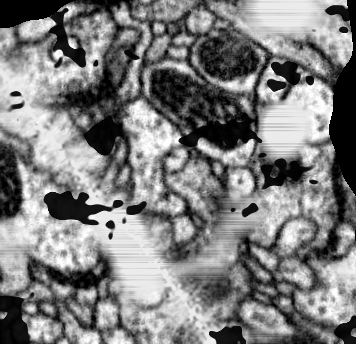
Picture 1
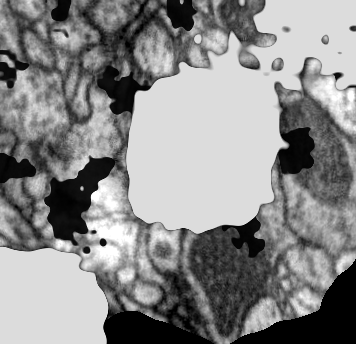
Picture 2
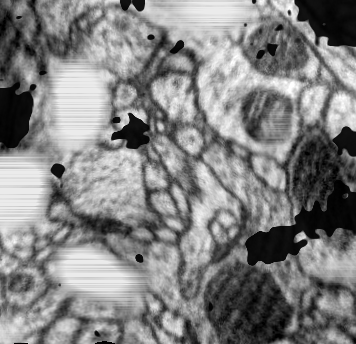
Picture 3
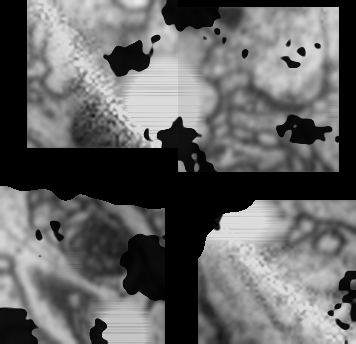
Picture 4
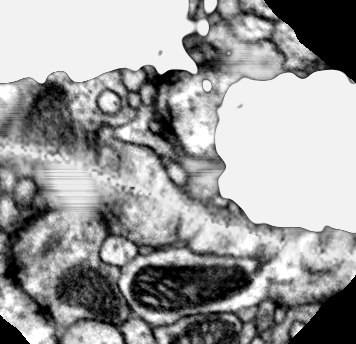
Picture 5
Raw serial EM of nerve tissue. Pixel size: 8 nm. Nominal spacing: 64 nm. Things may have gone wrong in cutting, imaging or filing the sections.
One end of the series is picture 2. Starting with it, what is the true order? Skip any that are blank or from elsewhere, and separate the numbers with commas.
2, 3, 4, 5, 1

